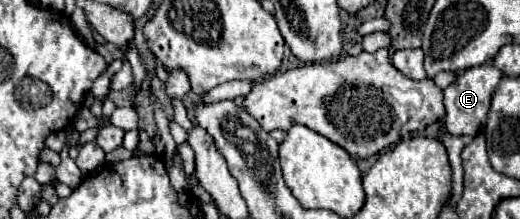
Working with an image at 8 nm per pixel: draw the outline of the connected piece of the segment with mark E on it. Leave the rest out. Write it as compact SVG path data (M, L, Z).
M483 64L483 66L475 66L465 70L463 76L459 76L447 90L445 90L445 126L449 130L449 134L453 136L477 136L487 122L487 112L489 112L489 104L491 104L491 96L493 90L497 88L497 82L503 78L503 72L497 70L491 64Z

